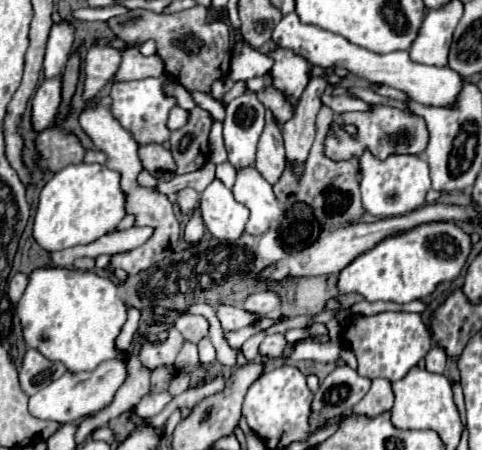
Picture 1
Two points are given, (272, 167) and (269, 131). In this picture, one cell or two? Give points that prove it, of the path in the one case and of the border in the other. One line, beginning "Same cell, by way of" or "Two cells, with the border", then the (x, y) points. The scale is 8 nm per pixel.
Same cell, by way of (267, 151)

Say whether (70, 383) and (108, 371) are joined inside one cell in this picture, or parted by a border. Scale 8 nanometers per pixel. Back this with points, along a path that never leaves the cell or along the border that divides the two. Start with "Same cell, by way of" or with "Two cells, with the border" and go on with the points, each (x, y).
Same cell, by way of (89, 374)

